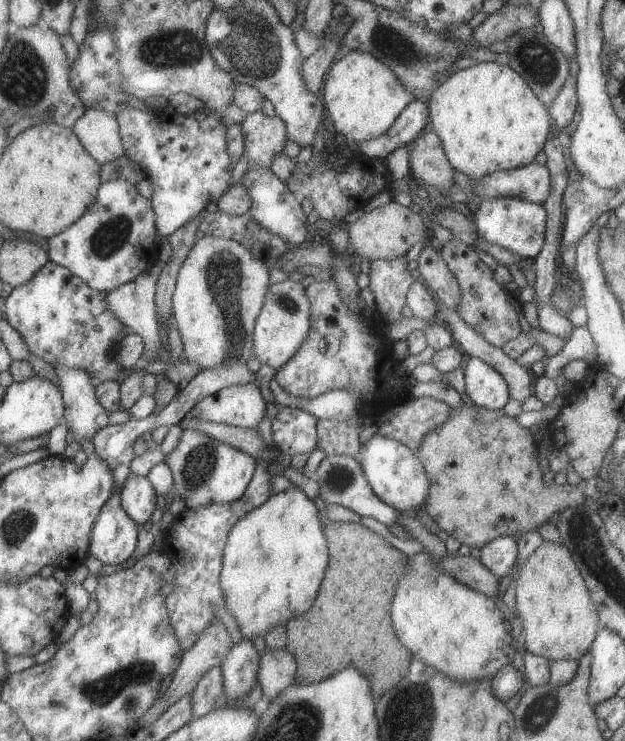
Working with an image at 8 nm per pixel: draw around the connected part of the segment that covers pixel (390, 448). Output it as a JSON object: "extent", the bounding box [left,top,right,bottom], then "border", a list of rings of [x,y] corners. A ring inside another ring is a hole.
{"extent":[358,435,430,514],"border":[[[374,435],[365,446],[361,445],[358,462],[362,465],[367,482],[376,496],[402,514],[418,512],[427,501],[430,481],[417,453],[397,440]]]}

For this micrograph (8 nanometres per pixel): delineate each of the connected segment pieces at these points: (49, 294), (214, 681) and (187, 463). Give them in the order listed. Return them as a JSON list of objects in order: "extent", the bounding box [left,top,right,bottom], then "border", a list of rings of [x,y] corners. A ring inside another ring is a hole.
[{"extent":[4,261,124,387],"border":[[[48,261],[42,268],[23,285],[13,288],[5,298],[6,310],[4,318],[15,328],[26,342],[32,355],[51,365],[64,365],[73,369],[82,369],[89,374],[90,382],[97,387],[108,381],[120,382],[123,366],[117,361],[116,350],[124,338],[124,323],[111,312],[106,291],[100,292],[65,266]]]},{"extent":[191,666,223,719],"border":[[[214,666],[202,676],[191,693],[193,719],[200,718],[212,711],[212,706],[223,693],[222,667]]]},{"extent":[165,429,257,512],"border":[[[190,429],[182,430],[178,445],[165,457],[173,474],[173,492],[184,500],[184,512],[210,503],[229,503],[242,498],[257,465],[257,460],[244,454],[242,449],[236,450],[233,446]]]}]

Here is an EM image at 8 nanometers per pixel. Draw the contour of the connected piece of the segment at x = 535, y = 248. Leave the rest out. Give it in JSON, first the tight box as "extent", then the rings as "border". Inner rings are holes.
{"extent":[474,197,546,259],"border":[[[516,197],[484,199],[479,203],[474,222],[480,237],[512,251],[521,259],[536,259],[544,246],[546,232],[544,204],[528,202]]]}

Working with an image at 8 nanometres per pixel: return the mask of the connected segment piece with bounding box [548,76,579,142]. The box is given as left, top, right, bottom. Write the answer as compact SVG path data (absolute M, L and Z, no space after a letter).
M570 76L560 89L559 95L554 99L550 108L548 108L549 114L557 125L564 142L566 141L566 137L569 137L566 127L570 126L572 118L576 114L576 108L579 108L577 83L576 78Z

